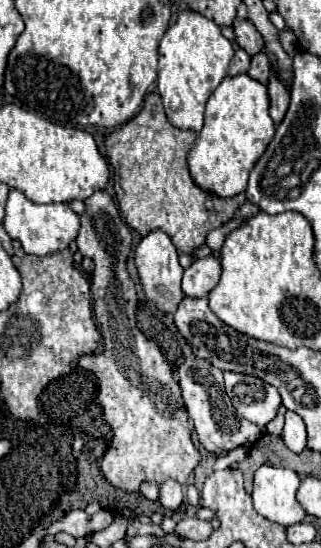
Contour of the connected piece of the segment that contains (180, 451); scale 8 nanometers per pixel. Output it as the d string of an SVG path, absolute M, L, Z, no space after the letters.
M107 191L93 193L85 205L87 211L81 215L77 247L81 255L91 257L95 263L91 295L95 321L101 329L103 351L83 355L79 367L97 375L99 403L113 429L113 441L109 443L101 471L111 485L135 493L139 493L141 481L163 485L167 479L175 479L185 483L199 465L201 455L193 445L181 389L171 375L169 363L159 347L135 325L137 291L127 273L127 259L133 243L131 229L121 213L117 219L117 205Z

